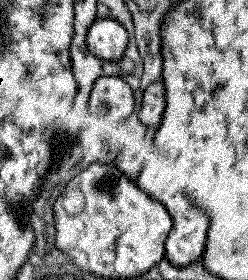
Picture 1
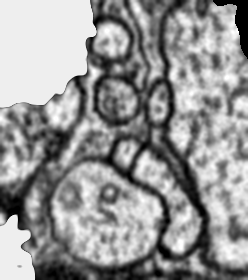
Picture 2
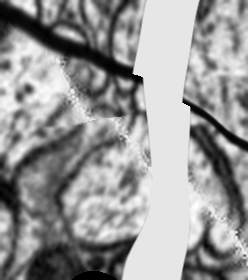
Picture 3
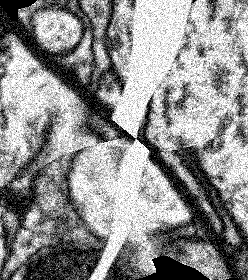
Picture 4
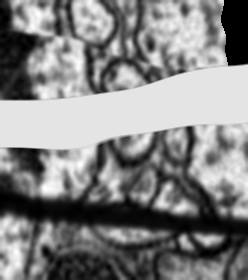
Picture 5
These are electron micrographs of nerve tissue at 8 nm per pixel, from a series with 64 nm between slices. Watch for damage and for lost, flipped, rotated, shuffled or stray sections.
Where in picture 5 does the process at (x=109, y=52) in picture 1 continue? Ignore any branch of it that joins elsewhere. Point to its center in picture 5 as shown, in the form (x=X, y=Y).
(x=93, y=23)

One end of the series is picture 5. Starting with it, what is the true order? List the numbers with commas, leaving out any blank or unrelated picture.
5, 4, 3, 2, 1

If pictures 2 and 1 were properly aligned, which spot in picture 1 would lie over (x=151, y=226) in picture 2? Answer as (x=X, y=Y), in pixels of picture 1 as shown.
(x=157, y=230)

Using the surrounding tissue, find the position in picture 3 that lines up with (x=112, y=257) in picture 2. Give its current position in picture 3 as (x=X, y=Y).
(x=105, y=239)

